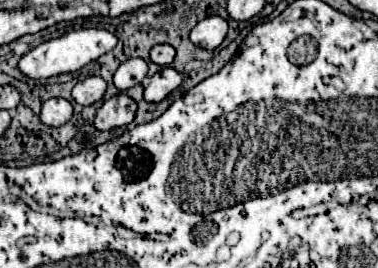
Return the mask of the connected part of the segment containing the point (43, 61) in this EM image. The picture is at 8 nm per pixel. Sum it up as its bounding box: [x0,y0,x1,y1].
[19,27,117,79]

